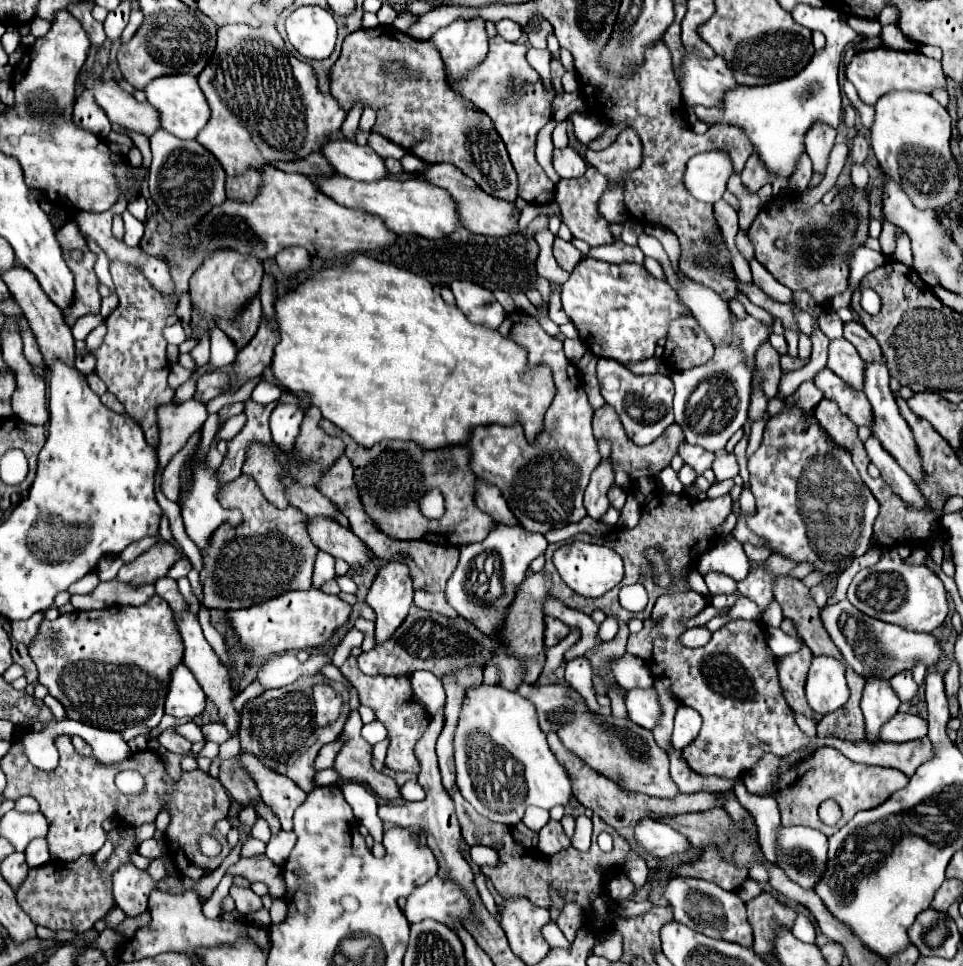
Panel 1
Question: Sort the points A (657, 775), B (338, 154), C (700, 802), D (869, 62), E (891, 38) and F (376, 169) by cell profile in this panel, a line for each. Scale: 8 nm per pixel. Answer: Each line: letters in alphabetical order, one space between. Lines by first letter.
A
B F
C
D
E

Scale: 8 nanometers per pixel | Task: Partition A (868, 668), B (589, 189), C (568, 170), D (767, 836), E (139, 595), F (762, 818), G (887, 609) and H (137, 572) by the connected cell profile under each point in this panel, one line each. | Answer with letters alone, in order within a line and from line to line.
A
B
C
D F
E
G
H

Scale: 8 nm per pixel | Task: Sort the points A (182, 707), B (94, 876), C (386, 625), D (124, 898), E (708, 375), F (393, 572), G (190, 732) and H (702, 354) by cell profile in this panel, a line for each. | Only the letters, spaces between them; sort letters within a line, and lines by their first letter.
A
B
C F
D
E
G
H

